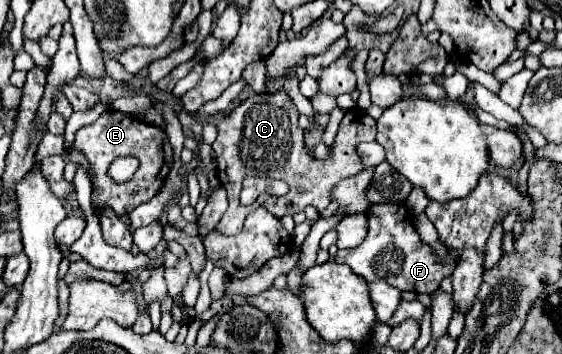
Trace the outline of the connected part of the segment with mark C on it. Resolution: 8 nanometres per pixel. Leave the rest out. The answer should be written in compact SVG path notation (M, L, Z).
M281 88L277 92L273 92L271 96L267 96L267 100L263 98L255 98L255 102L243 102L241 106L237 106L229 116L221 118L217 128L219 128L219 136L217 140L213 142L213 150L217 152L217 176L223 184L223 188L227 190L227 196L229 196L229 208L225 212L225 216L221 218L221 222L217 224L217 232L223 232L225 236L233 236L233 234L239 234L241 228L235 228L235 206L239 206L239 178L243 176L269 176L269 178L281 178L289 184L289 194L285 194L281 200L277 200L277 208L279 208L279 214L277 218L283 218L287 214L297 214L297 212L303 212L307 208L307 204L313 204L317 208L317 212L323 212L329 202L331 202L331 188L335 188L335 184L341 180L341 178L347 178L347 176L355 176L357 172L363 170L363 164L359 160L359 154L355 152L357 144L361 142L373 142L375 140L375 134L377 134L377 128L375 128L375 120L367 114L367 112L358 112L351 109L345 113L343 117L341 128L337 132L337 138L335 138L335 144L331 146L331 150L337 150L333 152L331 160L323 162L323 160L315 160L307 154L307 148L305 148L305 142L303 142L303 130L299 130L299 124L297 124L297 116L299 112L295 112L295 104L291 102L291 98L287 96L287 92Z

